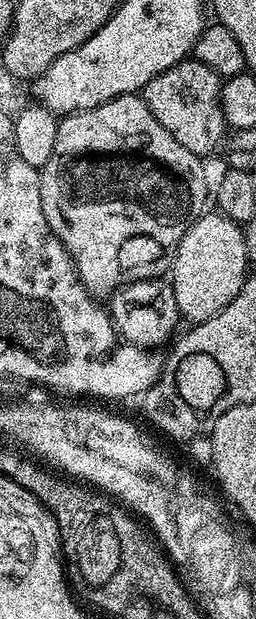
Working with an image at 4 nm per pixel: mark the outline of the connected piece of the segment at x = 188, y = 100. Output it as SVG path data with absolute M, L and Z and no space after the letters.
M189 58L170 66L170 70L162 70L142 90L146 106L174 134L174 138L186 146L195 156L208 158L208 155L216 148L220 135L226 132L222 106L220 105L220 86L222 77L210 66L198 62L195 58Z

